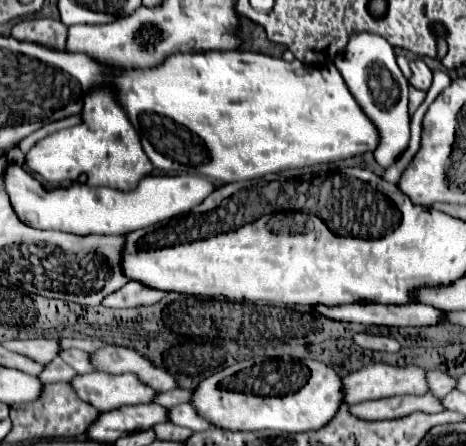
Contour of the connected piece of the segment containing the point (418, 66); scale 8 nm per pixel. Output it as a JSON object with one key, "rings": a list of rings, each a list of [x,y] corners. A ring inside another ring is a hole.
{"rings":[[[416,58],[410,62],[410,70],[412,70],[412,76],[410,80],[414,82],[416,88],[430,88],[432,84],[432,70],[424,64],[424,60]],[[416,80],[420,80],[420,84],[416,84]]]}

